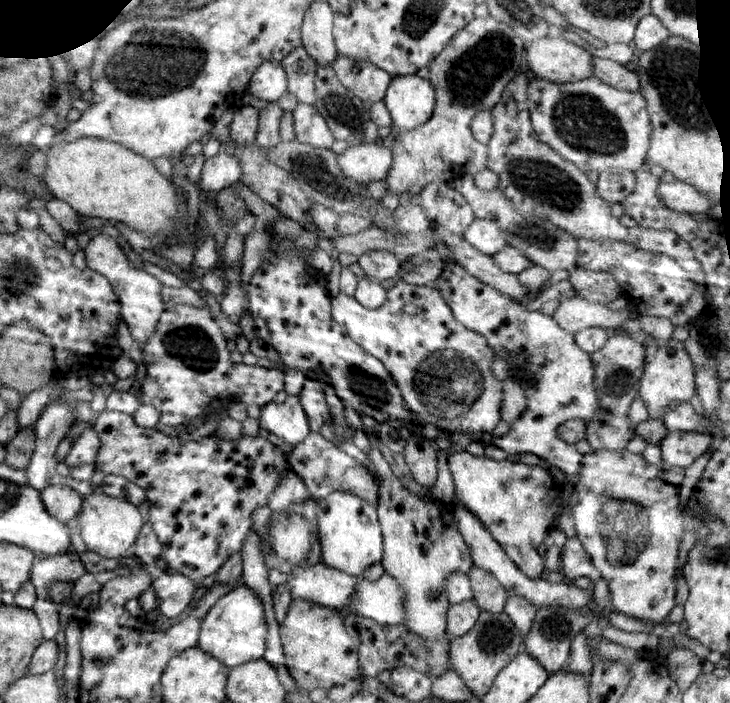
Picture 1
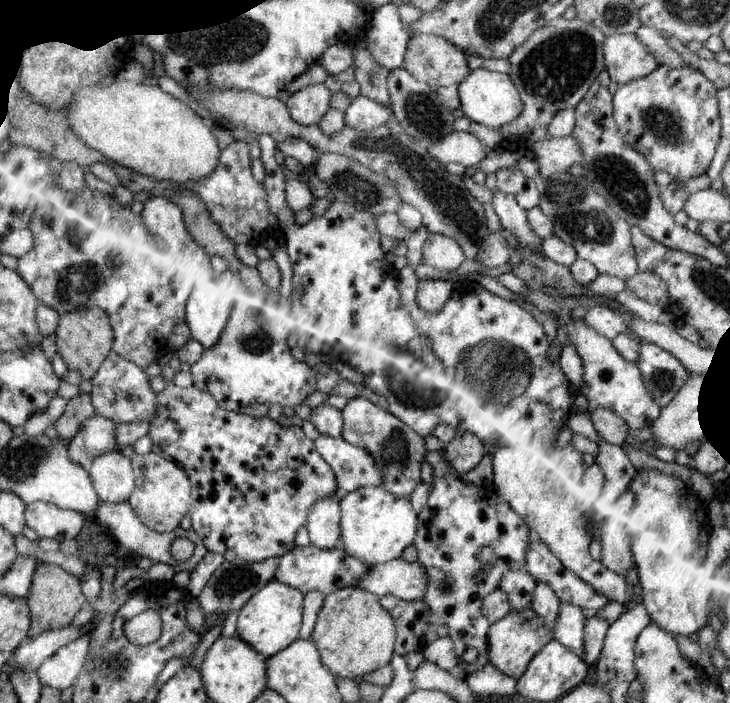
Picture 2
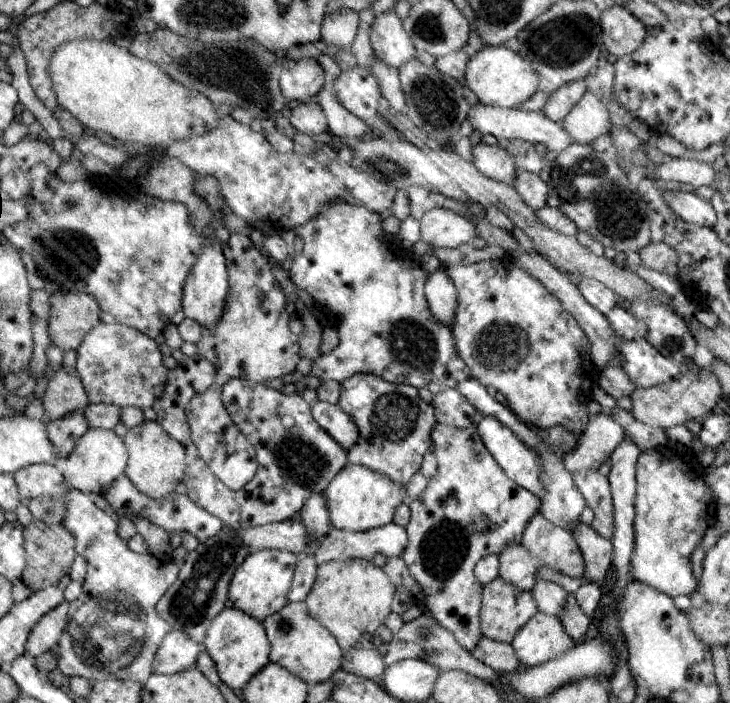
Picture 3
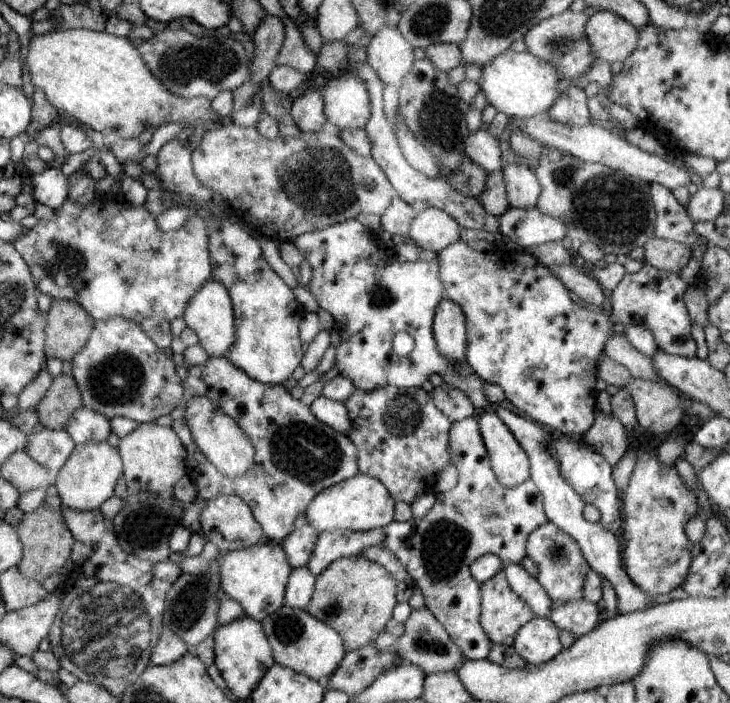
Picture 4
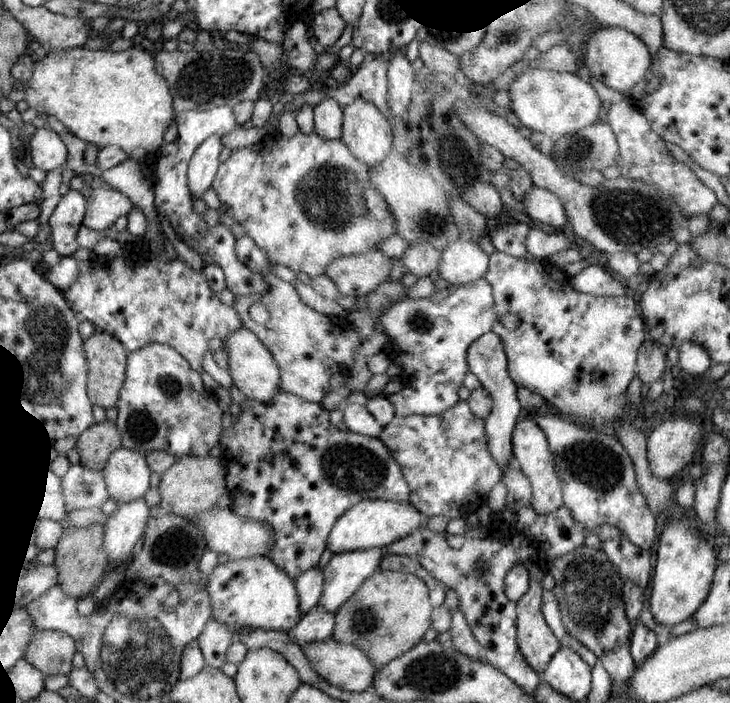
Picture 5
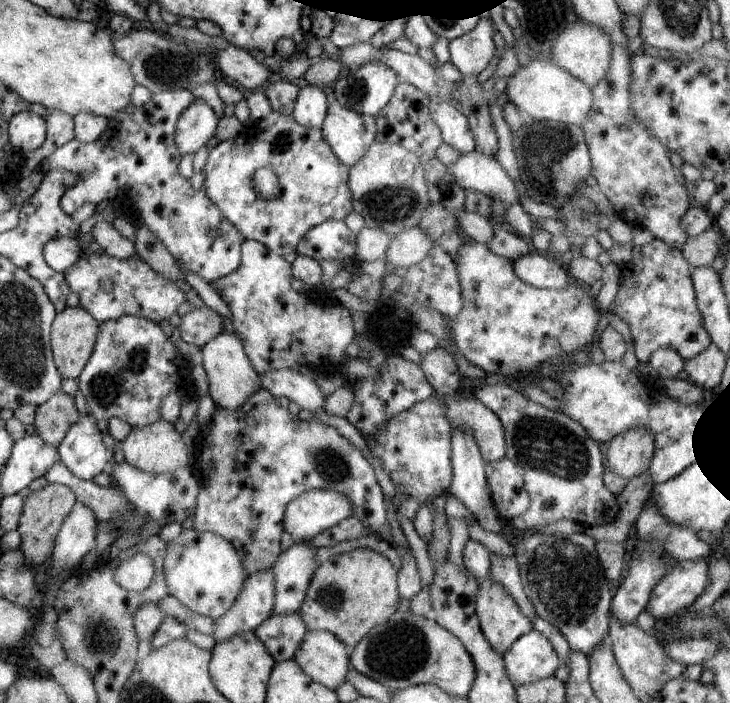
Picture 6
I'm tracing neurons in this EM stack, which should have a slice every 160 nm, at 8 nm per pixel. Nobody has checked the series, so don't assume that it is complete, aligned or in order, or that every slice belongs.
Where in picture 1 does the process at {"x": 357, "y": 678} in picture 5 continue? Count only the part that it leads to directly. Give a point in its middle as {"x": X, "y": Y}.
{"x": 255, "y": 686}

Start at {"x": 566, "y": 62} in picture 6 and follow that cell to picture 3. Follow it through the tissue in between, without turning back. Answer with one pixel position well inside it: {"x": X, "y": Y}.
{"x": 623, "y": 33}

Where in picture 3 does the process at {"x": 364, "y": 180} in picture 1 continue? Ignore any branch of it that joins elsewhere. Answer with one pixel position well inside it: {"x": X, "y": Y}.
{"x": 504, "y": 123}

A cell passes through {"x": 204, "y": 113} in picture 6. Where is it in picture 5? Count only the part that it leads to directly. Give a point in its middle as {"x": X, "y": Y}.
{"x": 204, "y": 166}

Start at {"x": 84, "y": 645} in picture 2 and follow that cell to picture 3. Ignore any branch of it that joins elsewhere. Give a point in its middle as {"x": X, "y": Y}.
{"x": 47, "y": 633}

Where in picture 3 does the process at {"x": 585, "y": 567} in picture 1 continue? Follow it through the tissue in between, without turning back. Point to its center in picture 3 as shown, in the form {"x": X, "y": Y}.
{"x": 595, "y": 487}

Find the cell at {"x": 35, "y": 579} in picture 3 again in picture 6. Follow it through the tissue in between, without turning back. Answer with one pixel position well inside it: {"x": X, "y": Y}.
{"x": 44, "y": 511}

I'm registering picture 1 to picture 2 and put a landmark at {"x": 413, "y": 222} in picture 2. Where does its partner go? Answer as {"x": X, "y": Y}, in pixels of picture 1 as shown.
{"x": 351, "y": 239}

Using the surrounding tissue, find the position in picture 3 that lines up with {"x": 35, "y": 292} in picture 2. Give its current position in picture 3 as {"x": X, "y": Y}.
{"x": 25, "y": 261}

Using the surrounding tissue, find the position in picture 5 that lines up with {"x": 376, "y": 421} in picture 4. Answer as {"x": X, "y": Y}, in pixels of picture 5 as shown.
{"x": 415, "y": 435}

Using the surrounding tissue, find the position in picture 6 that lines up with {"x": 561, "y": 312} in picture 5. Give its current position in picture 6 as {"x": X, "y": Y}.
{"x": 522, "y": 299}

